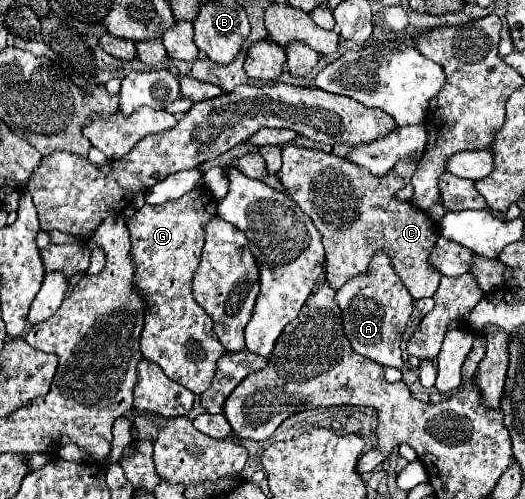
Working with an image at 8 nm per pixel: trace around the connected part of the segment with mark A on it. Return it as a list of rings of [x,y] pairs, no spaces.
[[[384,251],[376,253],[370,267],[372,269],[366,275],[352,279],[342,289],[338,289],[336,301],[338,301],[338,305],[342,309],[342,317],[344,317],[344,333],[356,353],[360,353],[384,367],[400,369],[402,381],[410,387],[418,377],[416,373],[405,367],[400,345],[402,345],[404,327],[412,315],[414,301],[412,301],[408,289],[404,289],[404,285],[400,283],[400,277],[396,277],[396,273],[390,265],[390,259]]]

